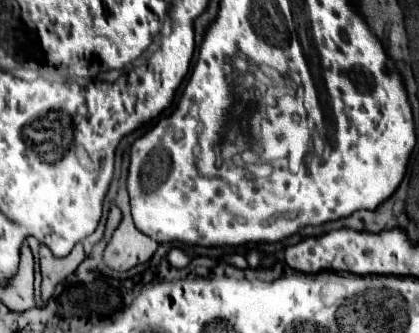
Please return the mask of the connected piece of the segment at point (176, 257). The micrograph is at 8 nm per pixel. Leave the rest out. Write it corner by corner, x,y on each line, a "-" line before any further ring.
171,249
171,253
169,253
169,263
173,265
173,267
177,267
177,269
181,269
181,267
185,267
187,263
189,263
189,257
181,251
181,249

